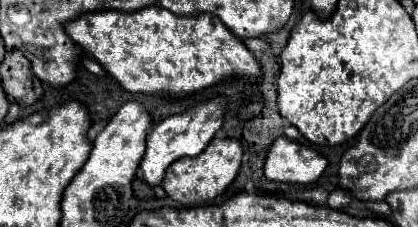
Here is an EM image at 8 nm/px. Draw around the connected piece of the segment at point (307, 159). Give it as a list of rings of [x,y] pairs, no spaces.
[[[276,138],[264,162],[264,176],[274,182],[310,184],[320,178],[326,164],[326,158],[314,148],[288,138]]]

